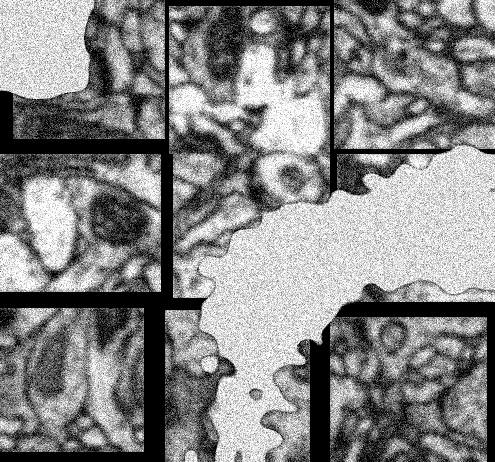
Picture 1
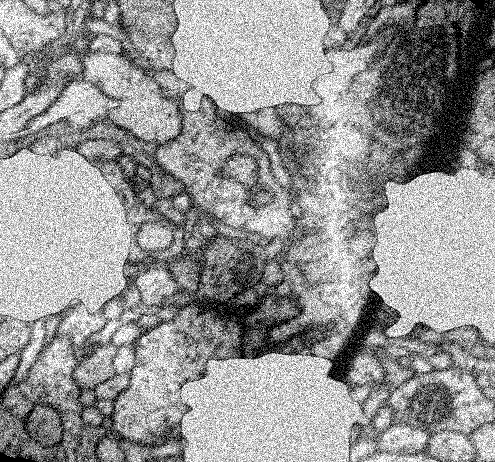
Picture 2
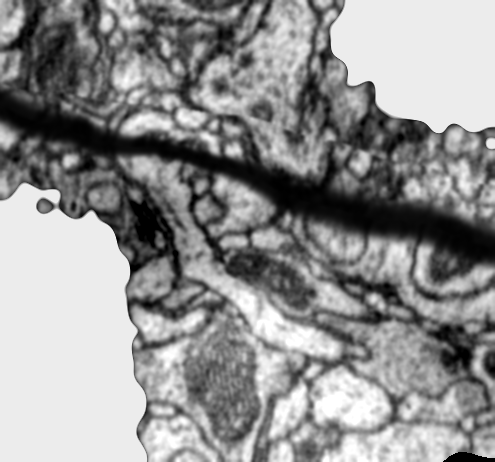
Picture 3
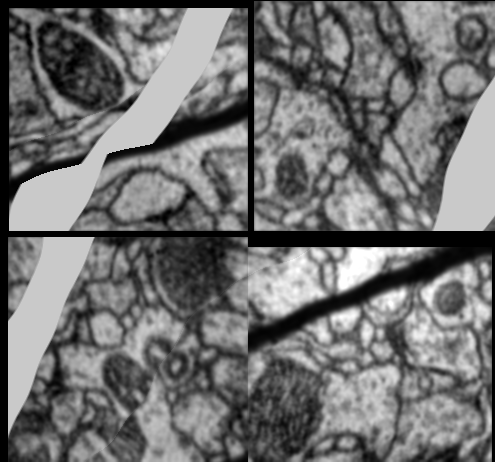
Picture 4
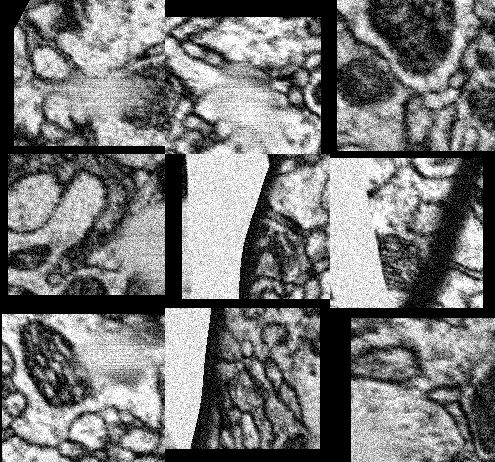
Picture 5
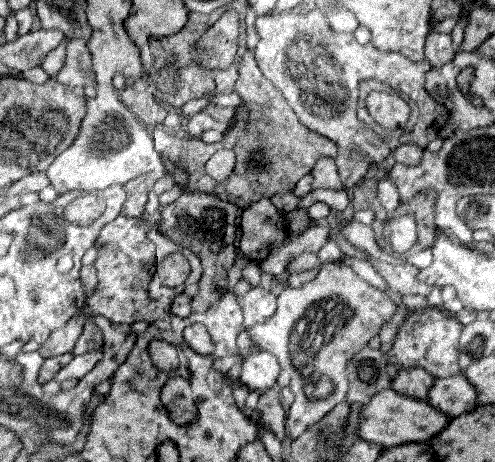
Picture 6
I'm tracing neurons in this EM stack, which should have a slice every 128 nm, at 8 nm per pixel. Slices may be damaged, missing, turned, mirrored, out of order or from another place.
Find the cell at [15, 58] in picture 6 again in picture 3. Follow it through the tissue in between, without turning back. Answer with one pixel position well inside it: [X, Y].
[459, 400]

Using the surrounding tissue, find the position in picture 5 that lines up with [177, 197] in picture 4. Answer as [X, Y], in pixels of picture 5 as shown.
[56, 160]

